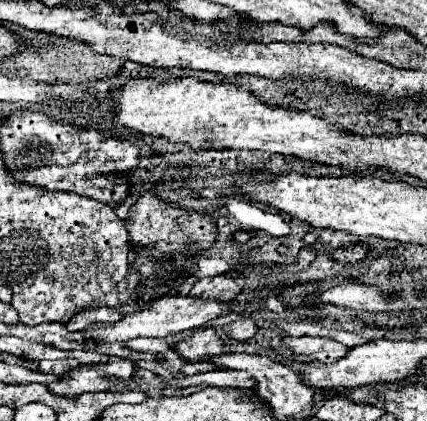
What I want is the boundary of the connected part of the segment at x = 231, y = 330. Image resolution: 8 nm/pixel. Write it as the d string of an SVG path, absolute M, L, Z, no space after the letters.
M240 317L240 319L232 321L232 323L228 323L228 325L224 327L224 333L226 333L230 339L236 339L236 341L248 341L248 339L252 339L254 333L256 333L256 323L254 323L252 319Z

